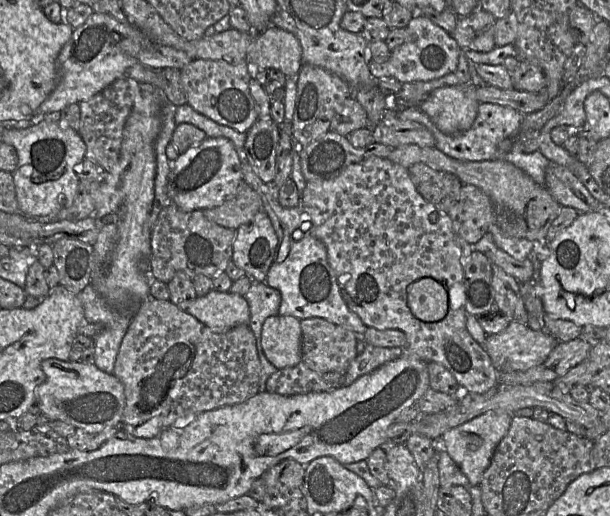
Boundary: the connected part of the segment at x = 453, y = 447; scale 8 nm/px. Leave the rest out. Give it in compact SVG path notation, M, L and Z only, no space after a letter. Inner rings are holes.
M488 413L480 415L446 431L440 438L444 441L447 453L466 475L471 485L480 485L483 473L489 466L498 444L510 428L513 415L510 413Z

